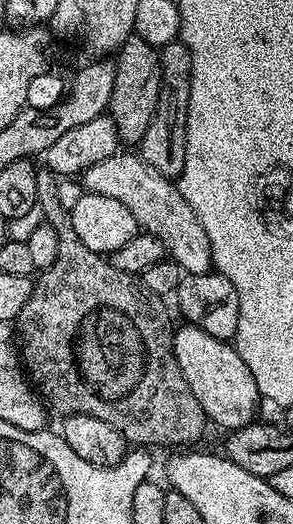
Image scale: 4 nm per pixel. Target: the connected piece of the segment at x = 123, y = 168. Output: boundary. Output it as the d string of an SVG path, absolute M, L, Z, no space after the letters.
M119 153L104 161L96 161L96 165L82 172L80 182L89 194L112 197L120 201L120 205L125 205L132 217L136 217L139 228L145 234L159 239L166 246L167 256L175 261L185 274L211 274L214 261L212 249L208 245L208 233L204 233L204 225L200 225L196 213L192 213L192 205L184 201L177 182L144 162L141 154Z

